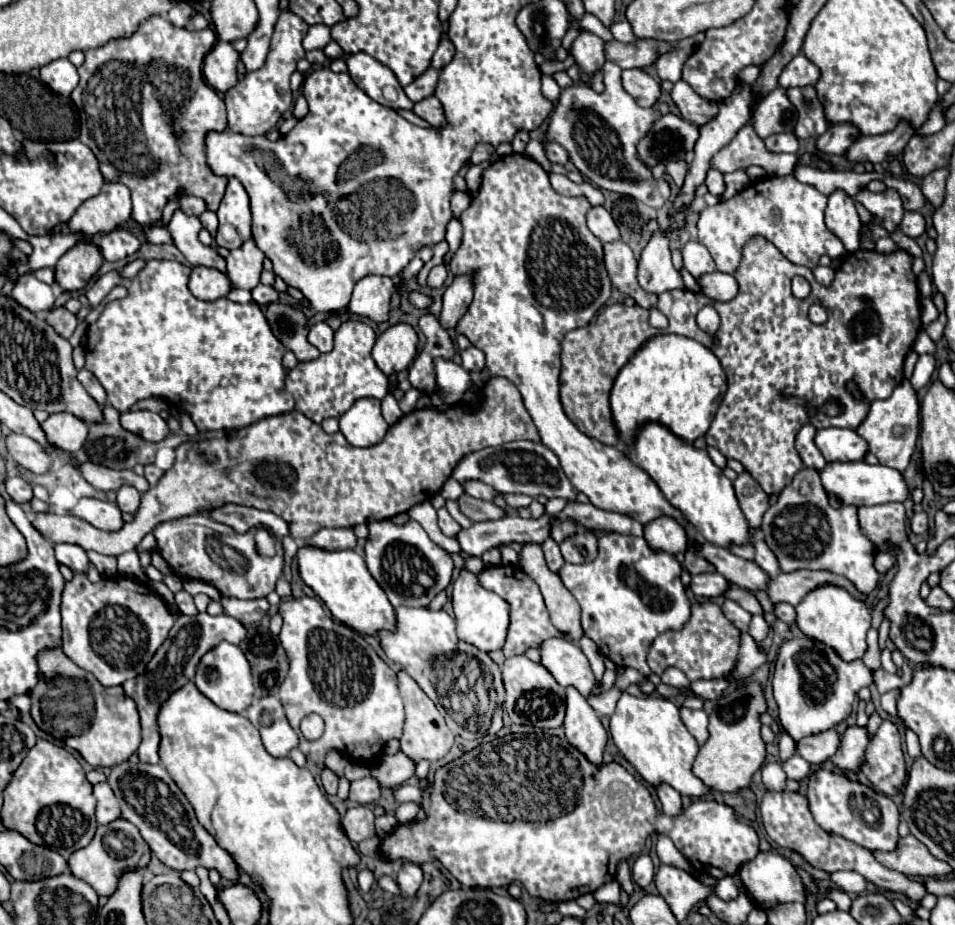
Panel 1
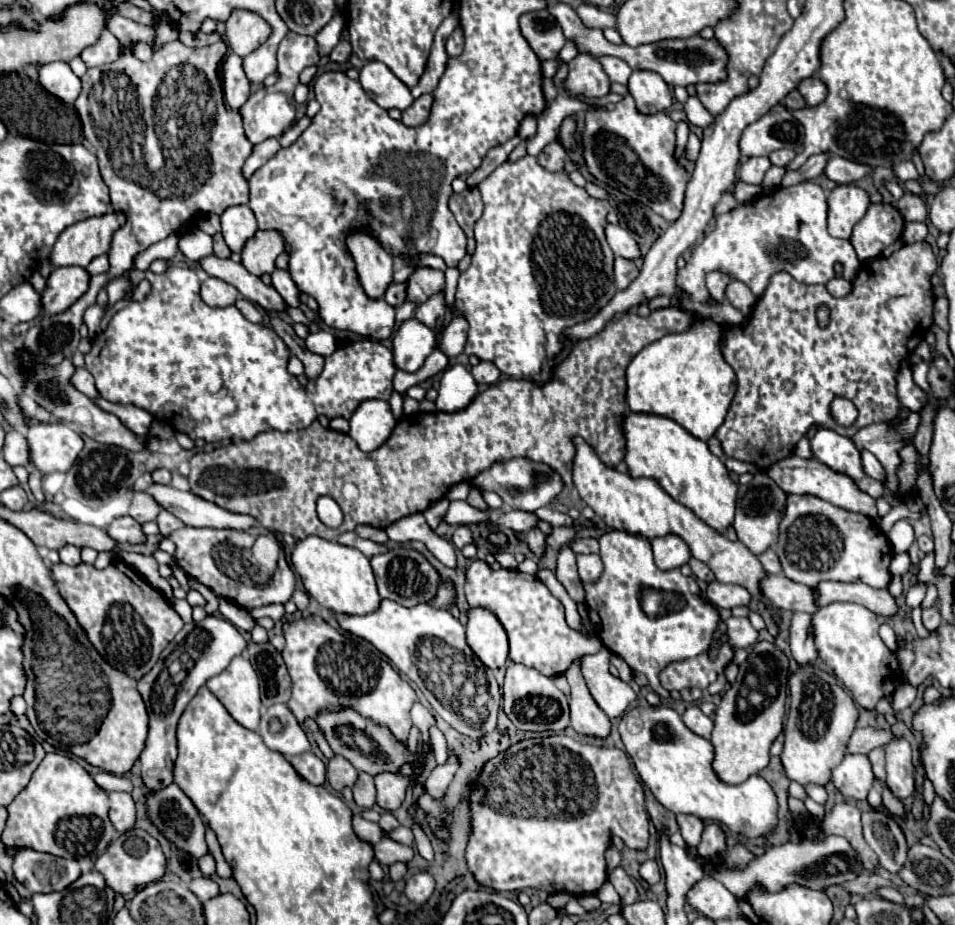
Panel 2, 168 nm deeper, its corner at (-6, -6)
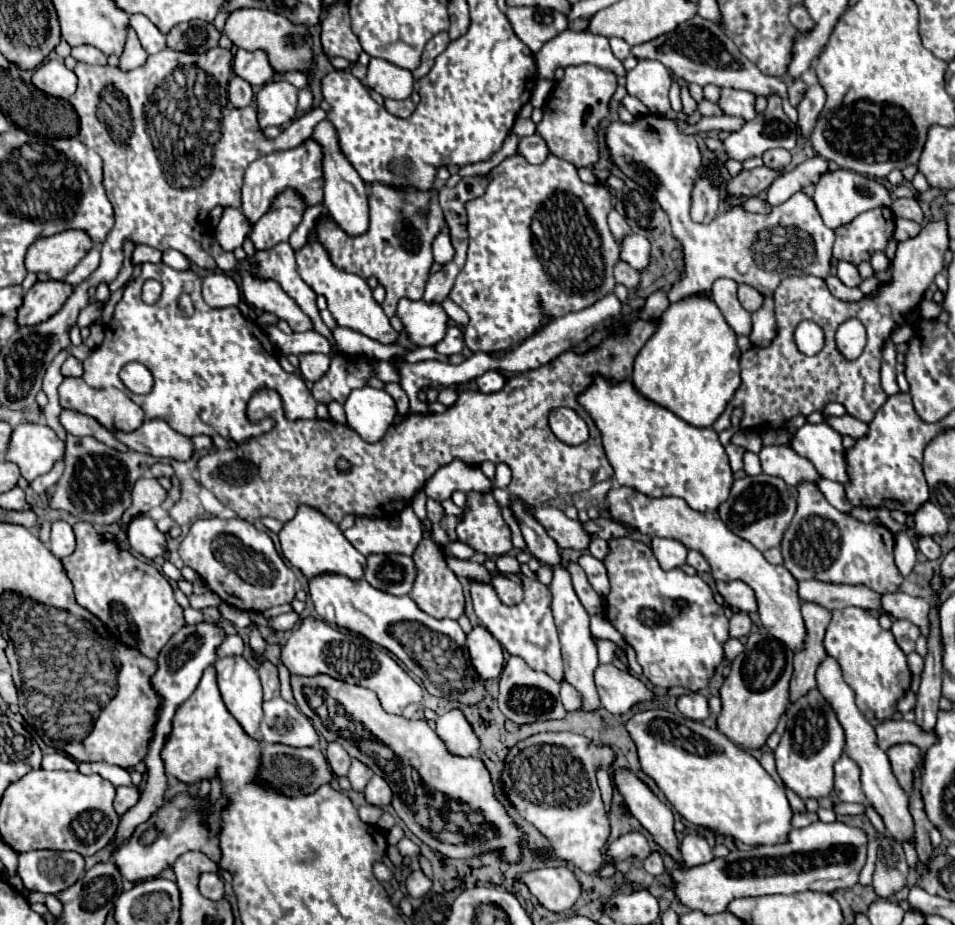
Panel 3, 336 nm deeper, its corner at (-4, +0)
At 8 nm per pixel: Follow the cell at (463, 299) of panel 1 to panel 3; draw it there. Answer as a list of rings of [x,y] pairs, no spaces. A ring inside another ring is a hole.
[[[451,325],[451,327],[447,329],[445,339],[435,345],[435,351],[437,351],[439,355],[447,355],[447,357],[449,357],[449,355],[455,355],[455,353],[461,353],[461,349],[463,349],[463,333],[461,333],[461,329],[455,327],[455,325]]]

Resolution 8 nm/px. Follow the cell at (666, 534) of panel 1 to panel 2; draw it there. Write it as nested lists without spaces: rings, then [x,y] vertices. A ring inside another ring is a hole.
[[[665,535],[665,537],[655,537],[651,541],[653,545],[653,557],[655,565],[663,571],[675,569],[685,565],[691,559],[687,543],[679,535]]]

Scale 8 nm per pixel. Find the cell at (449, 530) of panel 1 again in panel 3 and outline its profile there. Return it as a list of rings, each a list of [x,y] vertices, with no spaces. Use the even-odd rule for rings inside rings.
[[[485,493],[485,505],[465,505],[455,533],[461,543],[487,557],[501,557],[513,549],[511,529],[491,493]]]

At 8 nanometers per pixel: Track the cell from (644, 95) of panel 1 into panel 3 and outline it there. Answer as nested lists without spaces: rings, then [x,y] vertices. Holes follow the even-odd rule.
[[[653,59],[639,61],[637,67],[627,73],[627,91],[629,91],[629,95],[637,97],[643,105],[647,105],[653,115],[665,115],[671,109],[669,97],[667,97],[669,87],[671,87],[671,73],[661,61],[653,61]]]

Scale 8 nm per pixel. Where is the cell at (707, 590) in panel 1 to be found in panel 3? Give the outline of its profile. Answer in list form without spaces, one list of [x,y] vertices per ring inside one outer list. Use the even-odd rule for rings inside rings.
[[[719,581],[717,583],[717,591],[723,595],[723,599],[745,613],[753,613],[757,611],[757,599],[755,599],[755,591],[743,583],[743,581]]]

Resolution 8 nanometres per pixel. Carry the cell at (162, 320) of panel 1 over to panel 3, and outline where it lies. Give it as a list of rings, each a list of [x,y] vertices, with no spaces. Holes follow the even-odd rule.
[[[145,263],[141,267],[141,275],[125,285],[123,297],[115,305],[113,319],[107,325],[103,347],[99,345],[97,349],[91,351],[91,355],[83,361],[83,369],[85,369],[83,379],[91,387],[97,389],[97,387],[113,385],[113,387],[121,389],[133,403],[137,403],[145,411],[147,419],[163,419],[173,429],[177,429],[179,433],[185,433],[187,437],[221,435],[229,441],[243,443],[251,437],[267,433],[275,425],[273,419],[263,419],[261,423],[251,423],[245,413],[247,401],[251,399],[251,395],[263,387],[275,389],[281,395],[283,405],[285,405],[285,417],[289,421],[317,417],[317,413],[315,413],[317,401],[313,399],[305,381],[301,377],[285,373],[281,369],[277,351],[271,345],[271,341],[267,339],[265,331],[255,321],[245,319],[237,307],[225,307],[225,309],[209,307],[201,297],[201,281],[199,281],[197,273],[193,269],[175,271],[165,263],[157,263],[157,265]],[[145,279],[157,279],[163,285],[161,299],[155,305],[145,305],[141,301],[141,285],[145,283]],[[129,361],[139,361],[151,371],[151,375],[155,379],[151,393],[135,395],[123,387],[123,383],[119,379],[119,371]]]

